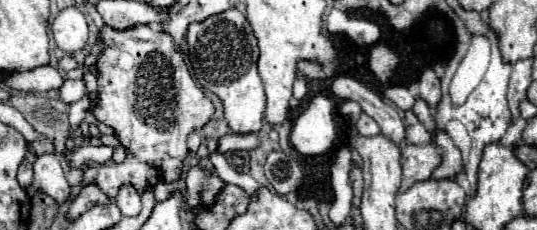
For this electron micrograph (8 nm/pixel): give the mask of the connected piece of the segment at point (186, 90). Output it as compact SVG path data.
M140 24L138 28L126 28L126 32L114 32L114 28L106 28L106 26L104 26L102 32L98 34L98 38L104 42L104 52L100 54L100 58L98 58L96 64L94 64L94 66L98 68L98 102L92 106L92 114L96 116L96 120L100 120L100 122L104 122L104 124L108 124L108 126L114 128L116 138L118 138L120 144L126 148L126 160L124 160L122 164L102 164L102 166L88 166L88 168L84 168L84 170L82 170L82 184L84 184L84 186L86 186L86 184L96 184L102 192L106 192L106 196L116 198L116 194L118 194L118 190L122 188L122 184L132 184L132 186L142 194L142 188L146 188L146 184L154 184L154 186L156 186L160 180L164 180L164 182L176 182L176 180L180 178L180 174L182 174L184 160L186 160L186 156L190 154L186 140L188 140L188 136L190 136L194 130L206 126L206 124L212 120L212 116L214 116L214 104L212 104L210 98L206 98L206 94L194 84L194 80L192 80L192 76L190 76L190 72L188 72L188 68L186 68L184 54L176 48L176 44L174 44L174 40L172 40L172 36L170 36L168 32L164 32L164 30L152 30L148 24Z

